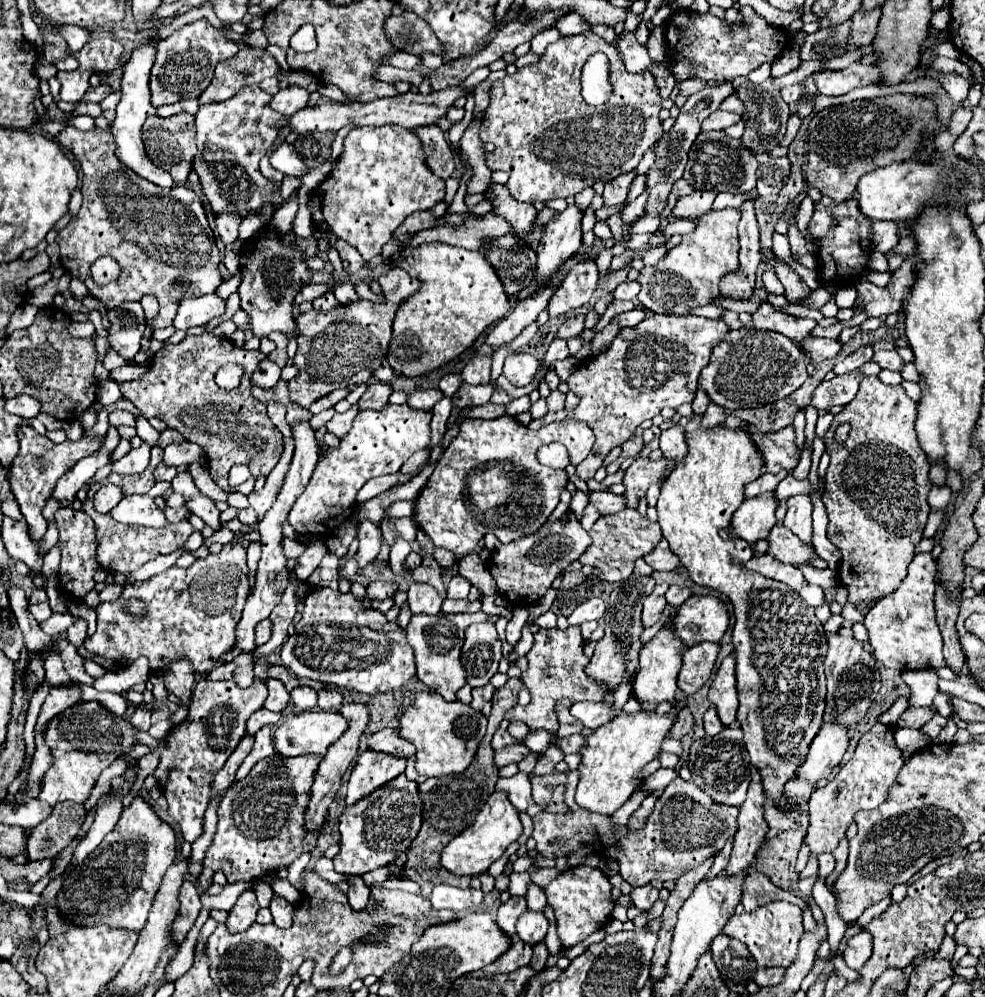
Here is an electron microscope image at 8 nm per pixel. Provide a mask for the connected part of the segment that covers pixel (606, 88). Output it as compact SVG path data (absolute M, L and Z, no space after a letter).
M605 54L589 56L589 60L583 66L583 72L581 72L583 98L593 106L601 106L611 96L613 88L609 84L607 70L609 70L609 62Z

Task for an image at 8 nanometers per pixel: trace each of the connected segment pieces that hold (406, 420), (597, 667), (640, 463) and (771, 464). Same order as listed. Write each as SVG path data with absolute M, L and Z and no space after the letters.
M387 404L383 410L363 410L357 414L353 428L341 438L337 448L325 446L325 452L319 456L319 462L313 470L309 484L303 494L293 504L287 520L295 528L299 538L315 536L311 534L311 524L321 524L329 530L335 530L345 522L345 516L357 504L357 492L363 484L381 474L395 474L403 462L417 450L427 448L429 444L429 422L431 412L415 410L407 404L393 406Z
M631 574L627 580L617 584L613 588L613 592L609 594L609 608L607 608L607 614L605 614L605 636L597 642L593 660L587 666L587 674L591 678L595 678L597 682L607 684L609 692L617 690L617 686L623 680L631 680L631 676L637 670L639 650L641 650L639 636L643 632L641 608L643 608L643 600L651 594L653 586L655 586L655 578L653 576Z
M639 458L635 460L623 476L623 498L625 498L625 506L627 508L637 508L639 500L645 498L647 488L651 484L663 482L673 470L673 462L669 458L659 458L659 460L651 460L651 458Z
M789 424L777 432L753 432L749 430L749 436L757 450L763 456L765 470L777 472L777 470L793 470L797 460L795 452L795 428Z

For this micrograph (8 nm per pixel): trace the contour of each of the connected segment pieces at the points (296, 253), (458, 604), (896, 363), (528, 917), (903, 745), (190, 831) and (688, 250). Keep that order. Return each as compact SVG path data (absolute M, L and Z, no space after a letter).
M265 226L249 238L241 252L241 276L243 282L239 286L241 294L241 308L251 318L251 332L257 338L269 336L273 330L283 332L287 338L291 338L295 330L293 320L293 300L297 292L311 282L313 270L305 264L305 258L313 258L319 252L319 244L315 238L299 238L295 236L293 248L287 248L283 244L283 234L273 230L271 226Z
M445 600L443 602L443 606L441 606L441 612L445 614L449 614L449 612L479 612L481 610L481 602L479 600L475 600L475 602L471 602L471 600Z
M879 350L879 352L875 352L873 360L875 360L881 368L887 368L887 370L893 370L893 372L901 372L903 366L905 366L903 358L901 358L895 350Z
M525 910L517 920L517 936L527 944L537 944L547 934L547 918L539 912Z
M895 730L895 742L901 750L907 750L909 754L913 754L915 750L923 748L925 746L925 740L921 736L919 730L909 730L909 732L903 732L903 730Z
M201 678L193 690L191 708L187 718L173 726L167 736L167 746L157 748L161 762L155 768L155 778L165 790L169 802L169 814L181 826L183 838L195 842L203 834L203 816L211 796L213 776L223 768L225 760L233 754L241 738L245 736L247 718L257 712L267 698L267 684L255 678L249 688L239 688L235 682L213 682Z
M725 208L717 212L707 212L695 218L695 230L685 234L681 242L671 248L655 266L645 266L639 272L641 292L637 294L639 306L653 314L691 314L693 308L707 306L715 298L721 296L719 280L729 274L737 272L739 266L739 240L737 240L737 224L739 224L739 210Z

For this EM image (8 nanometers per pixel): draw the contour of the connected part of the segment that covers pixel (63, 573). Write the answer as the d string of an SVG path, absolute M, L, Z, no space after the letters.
M57 510L55 512L55 524L59 528L59 550L61 550L61 568L59 568L59 588L65 596L69 596L71 600L81 602L85 598L85 594L89 590L95 588L95 580L93 574L99 570L97 560L95 560L95 548L97 548L97 540L95 540L95 526L91 522L91 518L87 518L87 514L83 510Z

